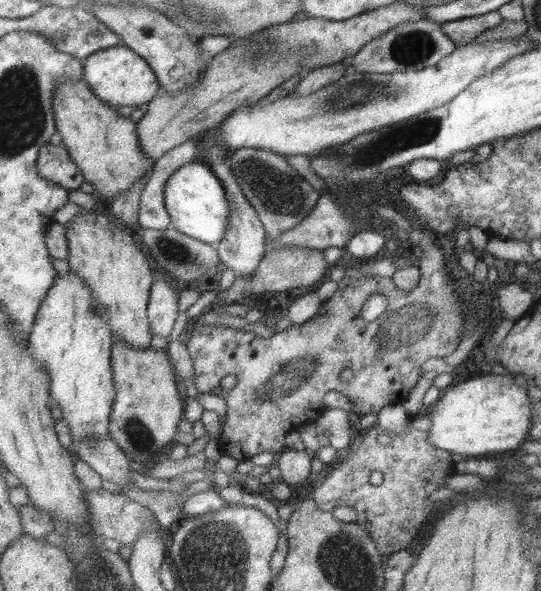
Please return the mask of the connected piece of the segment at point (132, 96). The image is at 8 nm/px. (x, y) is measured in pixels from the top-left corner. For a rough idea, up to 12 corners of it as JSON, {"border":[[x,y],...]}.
{"border":[[123,45],[83,62],[83,81],[111,108],[148,103],[160,89]]}

